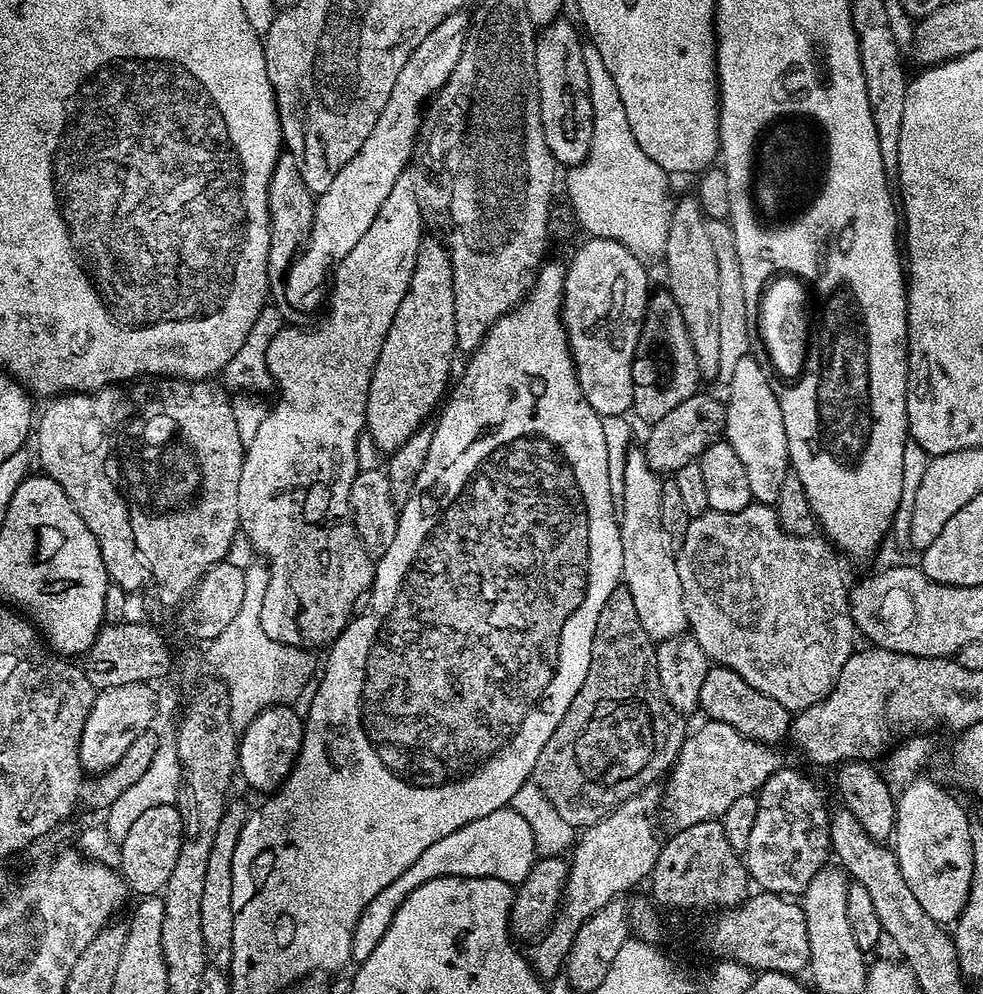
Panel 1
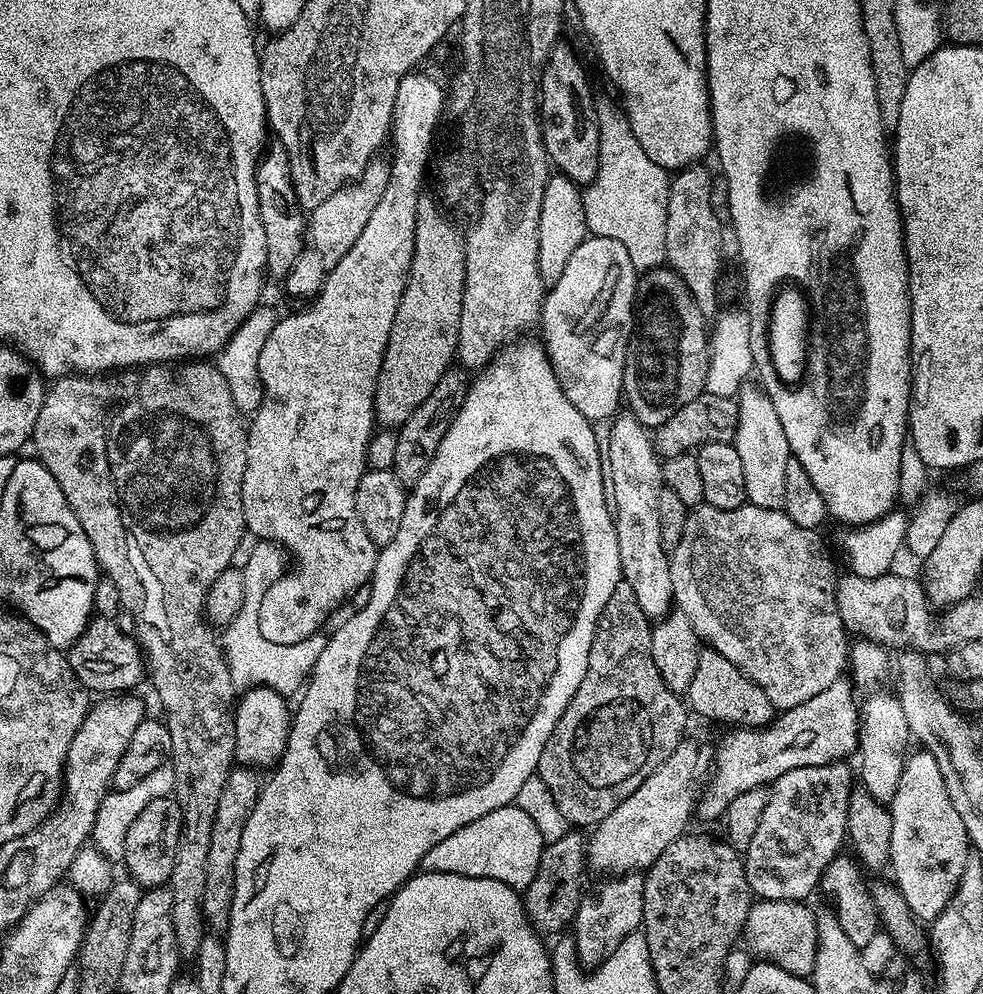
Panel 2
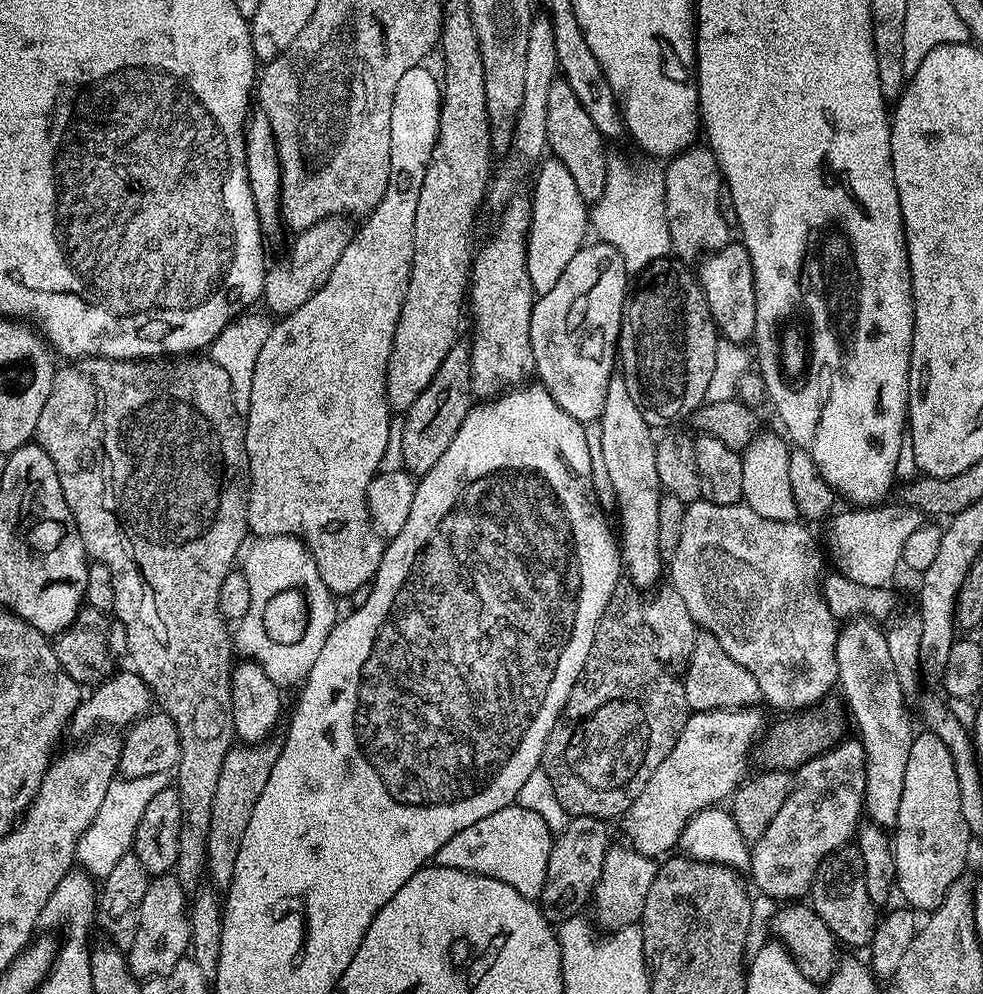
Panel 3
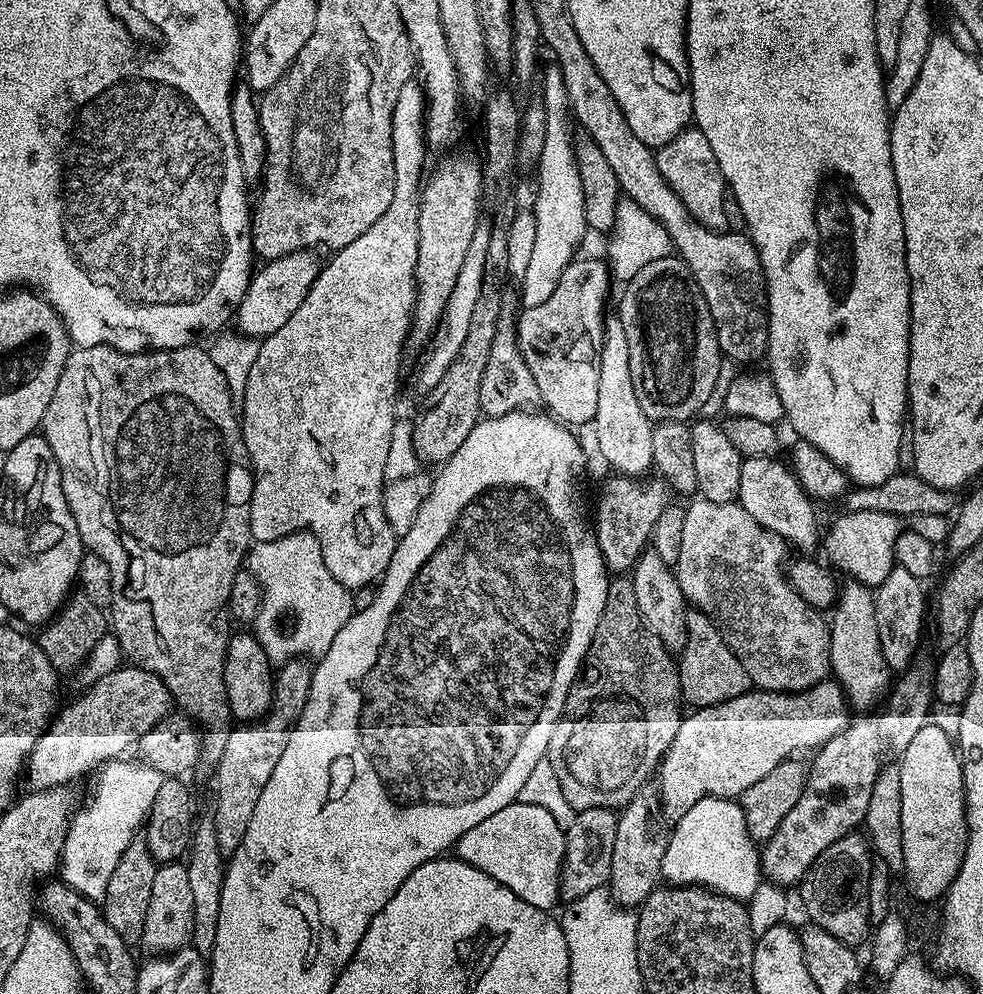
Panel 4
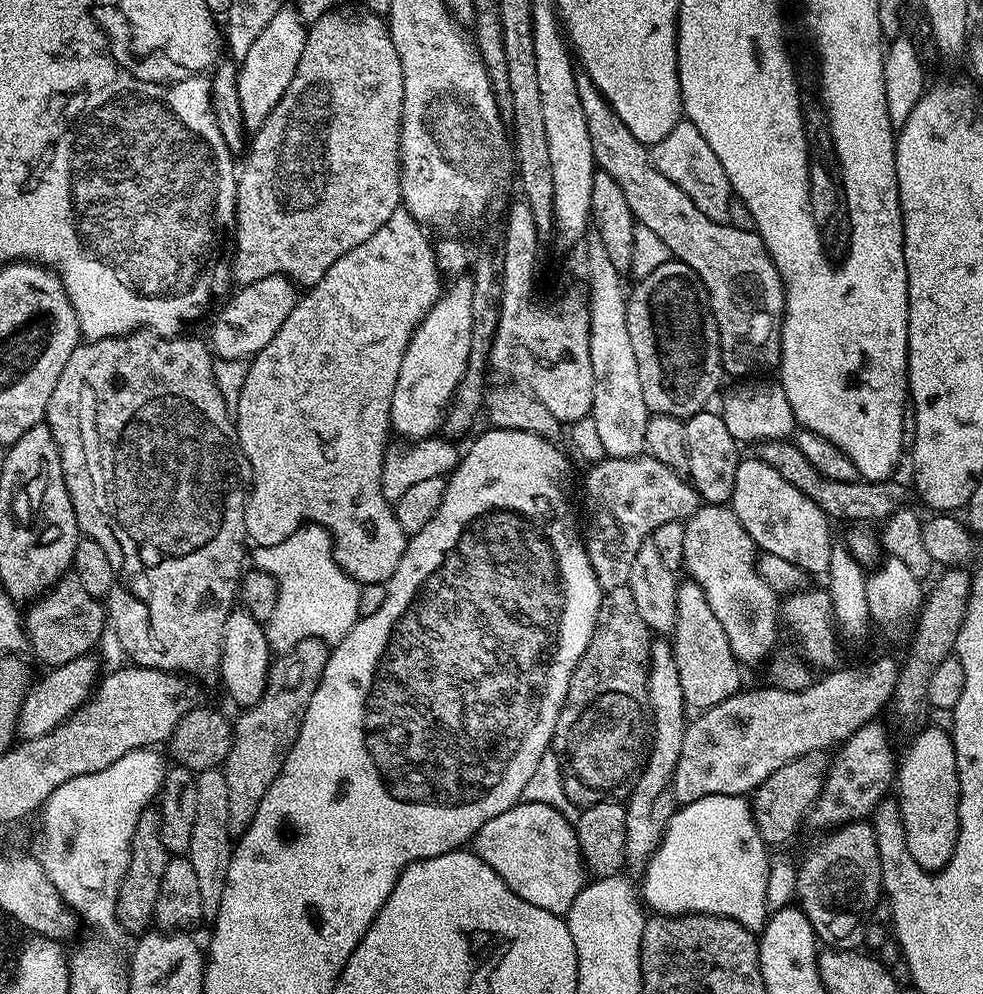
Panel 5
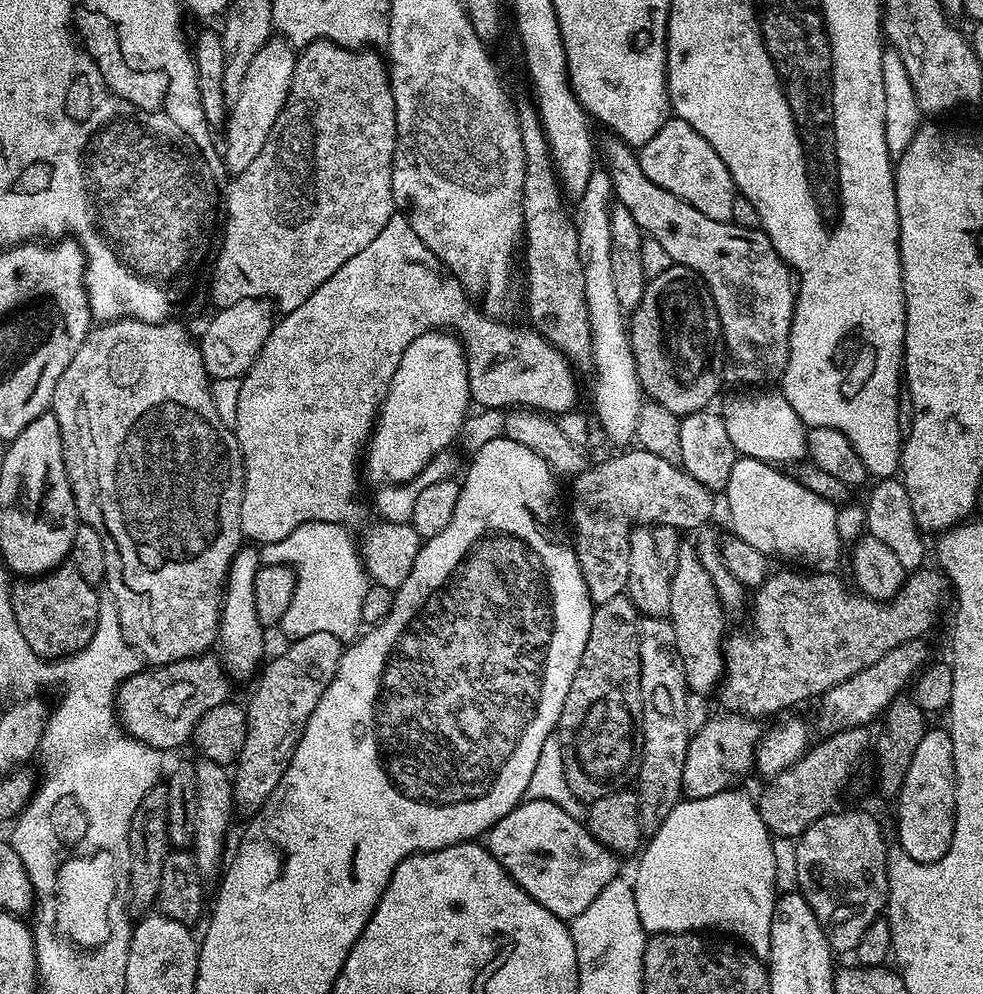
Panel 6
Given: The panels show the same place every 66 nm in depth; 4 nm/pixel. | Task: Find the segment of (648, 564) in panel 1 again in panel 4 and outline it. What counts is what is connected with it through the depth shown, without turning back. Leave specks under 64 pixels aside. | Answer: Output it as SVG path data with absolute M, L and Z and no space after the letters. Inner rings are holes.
M619 315L607 317L604 326L604 341L600 347L598 366L598 410L596 419L599 449L606 458L609 469L622 476L645 475L652 468L650 438L653 421L642 414L642 406L634 395L634 382L630 379L630 349L626 343L626 330L622 330Z

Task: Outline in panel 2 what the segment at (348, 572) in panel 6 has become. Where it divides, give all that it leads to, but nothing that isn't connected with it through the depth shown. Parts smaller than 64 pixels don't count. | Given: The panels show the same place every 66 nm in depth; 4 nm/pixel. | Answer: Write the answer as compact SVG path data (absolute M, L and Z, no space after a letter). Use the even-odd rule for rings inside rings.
M257 539L256 545L248 552L248 561L242 564L246 598L242 598L242 610L232 619L222 632L224 657L228 660L228 669L237 689L247 690L253 686L269 688L284 697L291 697L291 692L299 693L307 685L314 666L318 662L318 654L322 654L325 637L317 634L300 640L296 644L285 644L278 640L268 640L262 635L262 626L258 626L258 618L262 610L262 598L266 598L266 590L274 586L286 571L286 553L279 544L271 540Z

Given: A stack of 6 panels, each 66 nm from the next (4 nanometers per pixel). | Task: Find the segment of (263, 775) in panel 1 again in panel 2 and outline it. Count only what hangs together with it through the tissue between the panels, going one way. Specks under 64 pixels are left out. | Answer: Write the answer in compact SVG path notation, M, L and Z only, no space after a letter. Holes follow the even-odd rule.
M253 686L237 699L234 718L235 763L257 770L271 770L279 764L288 745L293 713L288 712L289 701L269 688Z

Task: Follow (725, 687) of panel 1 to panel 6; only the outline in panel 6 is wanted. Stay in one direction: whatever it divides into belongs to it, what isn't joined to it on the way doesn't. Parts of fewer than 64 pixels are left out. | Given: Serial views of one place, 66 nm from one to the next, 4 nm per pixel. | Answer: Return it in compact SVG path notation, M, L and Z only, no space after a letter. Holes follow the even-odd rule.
M688 542L681 543L678 562L671 569L670 610L667 619L671 620L676 635L676 652L680 655L684 677L689 693L708 692L721 683L724 674L724 632L725 609L716 594L712 576L700 561L699 553Z

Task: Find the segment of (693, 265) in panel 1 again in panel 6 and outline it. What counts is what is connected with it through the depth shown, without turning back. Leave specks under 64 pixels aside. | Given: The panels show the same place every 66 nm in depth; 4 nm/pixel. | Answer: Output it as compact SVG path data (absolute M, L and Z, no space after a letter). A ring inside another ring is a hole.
M670 118L662 130L658 130L658 134L654 134L654 138L650 138L650 142L638 150L638 155L642 174L646 174L650 182L662 186L662 190L670 190L670 194L690 202L694 210L702 210L702 214L710 218L733 219L732 211L738 201L734 178L730 170L726 170L726 162L718 158L718 150L714 150L714 146L710 146L710 142L706 142L706 138L702 138L694 126L685 120Z

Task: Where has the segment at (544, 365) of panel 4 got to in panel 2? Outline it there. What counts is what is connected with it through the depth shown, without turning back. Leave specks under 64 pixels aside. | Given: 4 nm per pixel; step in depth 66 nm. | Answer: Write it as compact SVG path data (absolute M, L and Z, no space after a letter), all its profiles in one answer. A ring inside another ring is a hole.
M588 234L584 240L578 245L566 262L565 269L557 281L550 284L544 297L544 304L540 308L540 318L538 321L539 335L542 337L544 349L548 352L548 360L552 363L554 374L558 378L558 382L562 386L562 390L566 394L566 398L570 398L570 402L574 406L574 410L578 410L578 414L582 414L589 422L597 420L607 420L617 415L618 409L622 404L622 393L624 390L624 363L626 362L626 354L628 353L628 345L634 335L634 325L636 323L636 286L638 283L638 269L634 266L634 262L630 262L630 254L626 254L626 249L619 242L614 242L614 238L602 238Z

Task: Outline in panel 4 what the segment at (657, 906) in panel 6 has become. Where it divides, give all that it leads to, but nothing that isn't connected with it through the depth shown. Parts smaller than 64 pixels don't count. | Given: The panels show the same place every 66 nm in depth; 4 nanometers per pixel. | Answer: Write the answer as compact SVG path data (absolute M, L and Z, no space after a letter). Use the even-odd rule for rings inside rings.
M707 796L702 802L694 802L686 814L675 821L672 837L667 837L662 858L661 877L672 886L699 886L721 896L731 896L733 900L747 902L761 884L760 853L757 841L750 838L746 830L746 818L735 799L723 796Z

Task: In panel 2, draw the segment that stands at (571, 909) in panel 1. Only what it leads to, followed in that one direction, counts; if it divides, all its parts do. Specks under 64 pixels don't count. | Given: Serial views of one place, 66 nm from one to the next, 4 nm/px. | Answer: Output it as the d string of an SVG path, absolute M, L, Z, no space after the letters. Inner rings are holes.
M685 738L680 745L600 824L591 829L592 837L586 840L586 864L589 869L601 868L604 874L623 874L637 870L647 870L680 836L685 835L688 819L694 816L698 797L706 779L714 768L714 748L710 743L699 744L696 740Z

